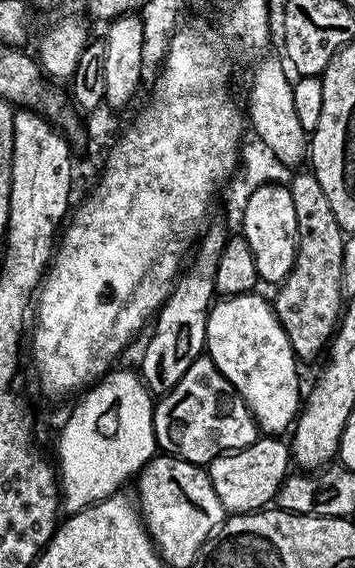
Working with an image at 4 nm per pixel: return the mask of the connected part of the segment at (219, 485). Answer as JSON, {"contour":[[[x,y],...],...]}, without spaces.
{"contour":[[[262,435],[248,447],[221,453],[208,466],[210,482],[227,514],[256,513],[271,504],[292,469],[290,446],[281,436]]]}

